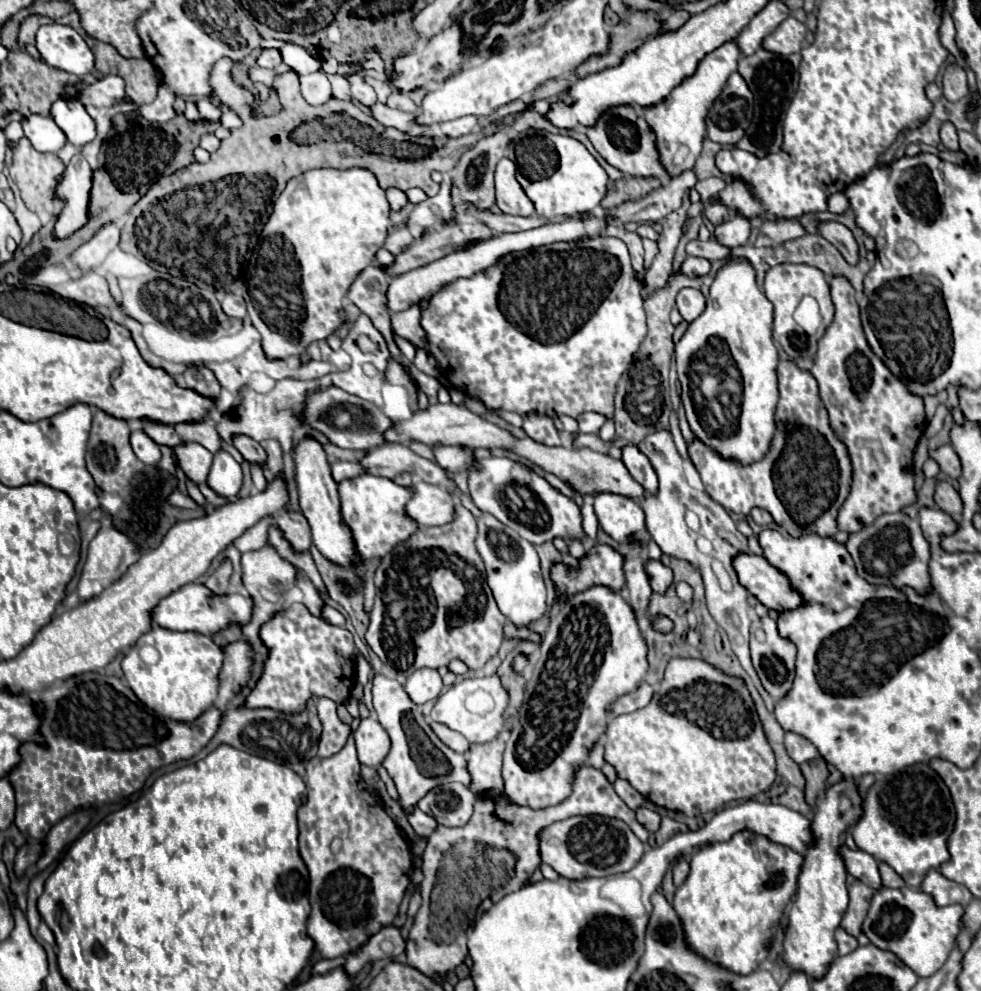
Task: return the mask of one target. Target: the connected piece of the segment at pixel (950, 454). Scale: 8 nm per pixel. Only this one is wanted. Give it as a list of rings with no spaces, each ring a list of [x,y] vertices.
[[[950,444],[934,450],[930,456],[940,464],[940,470],[946,476],[950,476],[950,478],[958,478],[960,476],[960,472],[962,472],[960,470],[960,458],[958,458],[958,454],[954,452],[954,448]]]

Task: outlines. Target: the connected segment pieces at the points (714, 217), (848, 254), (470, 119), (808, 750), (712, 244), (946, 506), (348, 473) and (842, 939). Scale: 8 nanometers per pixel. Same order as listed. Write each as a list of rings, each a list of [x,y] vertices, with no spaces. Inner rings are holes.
[[[708,204],[706,210],[704,210],[704,216],[706,216],[714,226],[718,226],[720,222],[724,222],[724,220],[728,218],[728,214],[730,214],[730,210],[724,208],[724,204]]]
[[[828,220],[828,222],[818,222],[818,232],[820,232],[828,242],[832,242],[850,264],[856,264],[856,262],[858,262],[858,244],[856,244],[852,232],[850,232],[844,224],[832,222],[832,220]]]
[[[462,116],[458,120],[450,120],[450,122],[442,122],[440,128],[446,136],[450,138],[458,138],[458,136],[466,136],[470,134],[474,128],[478,126],[478,118],[476,116]]]
[[[786,732],[786,738],[784,738],[784,744],[786,744],[786,750],[790,754],[790,758],[798,764],[802,762],[808,762],[808,760],[814,760],[818,756],[818,750],[816,746],[806,740],[804,736],[800,734],[794,734],[794,732]]]
[[[692,240],[686,244],[686,254],[688,256],[698,256],[698,258],[706,258],[706,260],[724,260],[730,258],[730,250],[722,244],[718,244],[716,240],[708,240],[708,242],[700,242],[700,240]]]
[[[938,480],[938,482],[936,482],[934,500],[936,500],[936,506],[938,506],[940,510],[948,512],[956,522],[960,520],[962,500],[960,500],[960,494],[954,490],[954,486],[952,486],[950,482],[944,482],[944,480]]]
[[[334,462],[332,464],[332,478],[336,482],[342,482],[346,478],[356,478],[364,474],[364,466],[360,462]]]
[[[842,928],[836,930],[836,942],[838,942],[838,954],[848,954],[858,948],[858,942],[854,936],[846,934]]]

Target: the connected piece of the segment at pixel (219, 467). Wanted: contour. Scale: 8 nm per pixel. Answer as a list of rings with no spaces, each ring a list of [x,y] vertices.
[[[226,450],[214,454],[214,464],[208,474],[208,484],[224,498],[234,498],[238,494],[242,486],[242,468]]]

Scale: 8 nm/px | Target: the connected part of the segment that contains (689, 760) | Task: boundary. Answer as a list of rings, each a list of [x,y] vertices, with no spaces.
[[[672,658],[666,666],[666,672],[664,672],[664,678],[662,682],[658,684],[652,700],[648,706],[636,710],[636,712],[630,712],[630,714],[622,714],[622,716],[616,716],[608,722],[606,726],[606,754],[604,754],[606,762],[610,762],[618,776],[628,780],[644,798],[648,798],[650,802],[654,802],[656,806],[662,806],[666,810],[674,810],[674,812],[682,812],[686,816],[702,816],[706,812],[712,812],[712,810],[720,810],[724,804],[732,802],[732,800],[750,800],[754,798],[756,794],[768,790],[776,778],[776,760],[774,760],[774,752],[764,736],[764,730],[762,730],[762,724],[760,724],[760,718],[758,718],[758,712],[754,708],[754,700],[744,684],[744,680],[740,680],[738,676],[728,676],[724,672],[720,672],[718,668],[714,668],[712,664],[700,660],[700,658]]]

